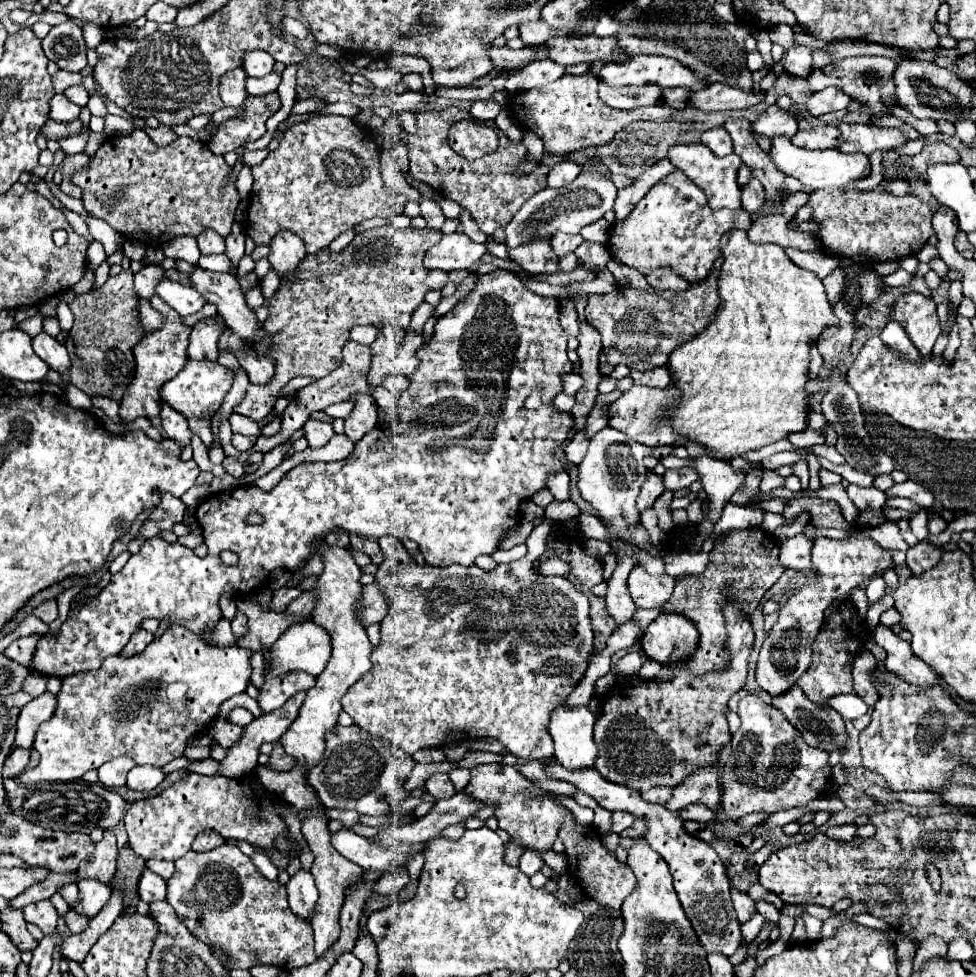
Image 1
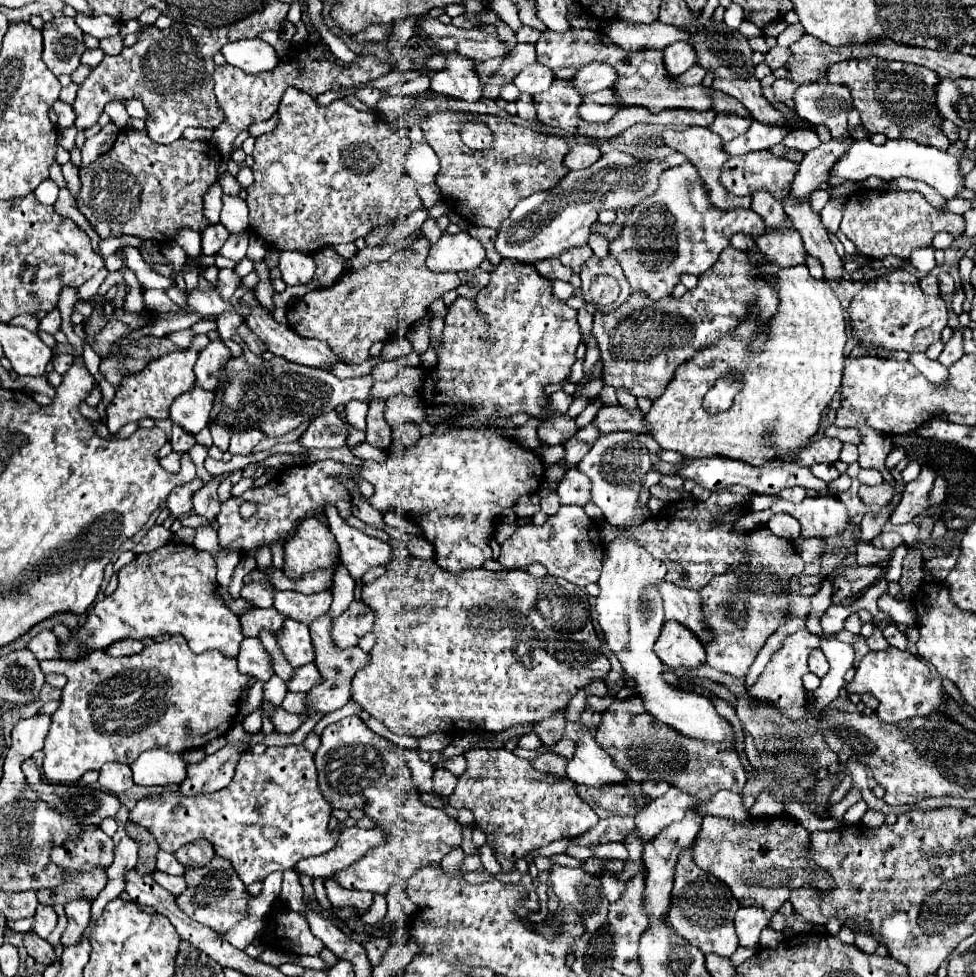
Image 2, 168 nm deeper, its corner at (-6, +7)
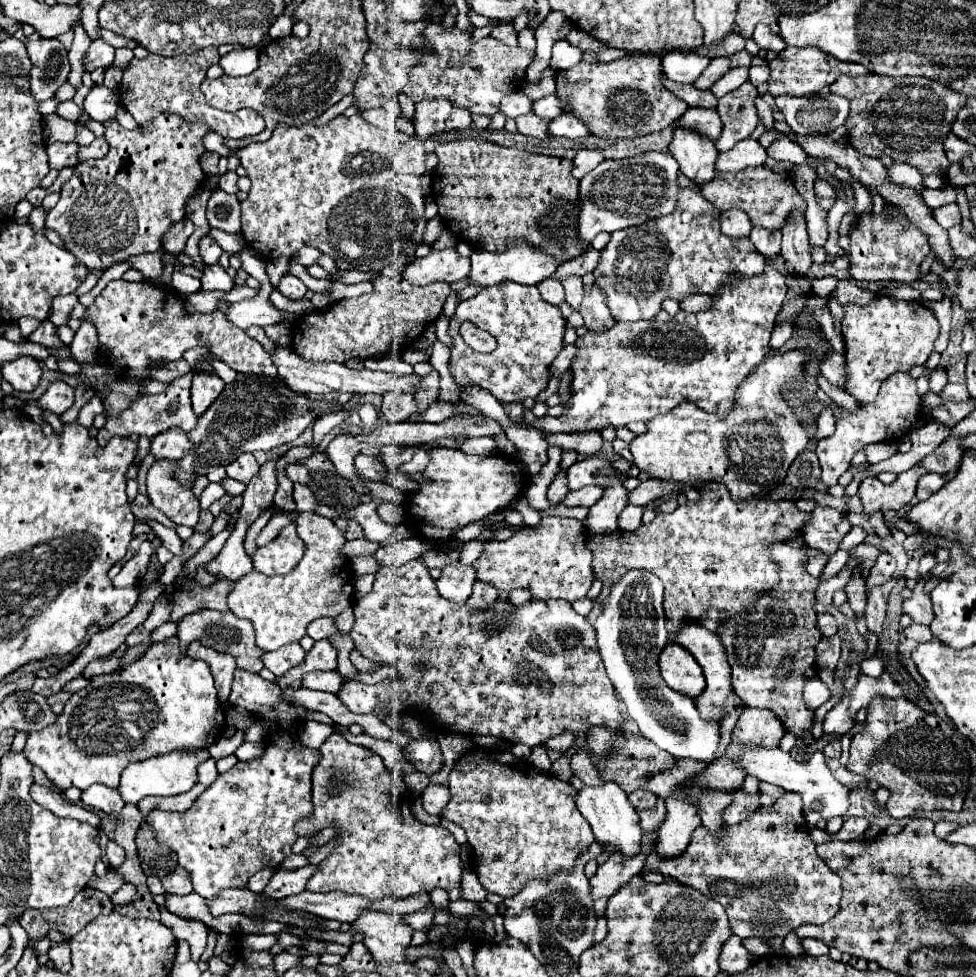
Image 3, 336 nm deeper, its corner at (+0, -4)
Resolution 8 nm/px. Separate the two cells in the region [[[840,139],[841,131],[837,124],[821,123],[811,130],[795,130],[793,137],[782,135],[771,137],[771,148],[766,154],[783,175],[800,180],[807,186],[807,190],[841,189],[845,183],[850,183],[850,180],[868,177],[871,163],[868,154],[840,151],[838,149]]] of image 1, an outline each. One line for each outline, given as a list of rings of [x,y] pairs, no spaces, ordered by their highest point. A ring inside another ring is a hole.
[[[821,123],[811,130],[795,130],[791,137],[792,144],[801,148],[813,149],[832,149],[837,150],[841,139],[841,131],[838,125],[831,123]]]
[[[789,136],[771,137],[771,148],[767,151],[767,157],[773,161],[775,167],[783,172],[783,175],[792,176],[800,180],[807,190],[817,190],[819,188],[839,188],[850,180],[865,179],[871,172],[869,155],[862,153],[844,152],[832,149],[801,148],[792,144]]]

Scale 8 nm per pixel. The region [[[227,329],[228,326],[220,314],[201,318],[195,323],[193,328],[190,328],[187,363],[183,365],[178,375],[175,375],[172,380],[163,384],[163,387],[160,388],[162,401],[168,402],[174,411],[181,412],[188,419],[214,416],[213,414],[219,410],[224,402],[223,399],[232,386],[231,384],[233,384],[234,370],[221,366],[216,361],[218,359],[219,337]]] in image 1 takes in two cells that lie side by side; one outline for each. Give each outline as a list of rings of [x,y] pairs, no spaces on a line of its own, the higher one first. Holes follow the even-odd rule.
[[[220,314],[201,318],[190,328],[187,355],[194,360],[207,359],[216,361],[218,358],[219,337],[228,326]]]
[[[188,358],[178,375],[160,388],[160,398],[168,402],[174,411],[181,412],[188,419],[212,417],[223,404],[223,399],[227,396],[234,378],[234,370],[221,366],[217,361]]]

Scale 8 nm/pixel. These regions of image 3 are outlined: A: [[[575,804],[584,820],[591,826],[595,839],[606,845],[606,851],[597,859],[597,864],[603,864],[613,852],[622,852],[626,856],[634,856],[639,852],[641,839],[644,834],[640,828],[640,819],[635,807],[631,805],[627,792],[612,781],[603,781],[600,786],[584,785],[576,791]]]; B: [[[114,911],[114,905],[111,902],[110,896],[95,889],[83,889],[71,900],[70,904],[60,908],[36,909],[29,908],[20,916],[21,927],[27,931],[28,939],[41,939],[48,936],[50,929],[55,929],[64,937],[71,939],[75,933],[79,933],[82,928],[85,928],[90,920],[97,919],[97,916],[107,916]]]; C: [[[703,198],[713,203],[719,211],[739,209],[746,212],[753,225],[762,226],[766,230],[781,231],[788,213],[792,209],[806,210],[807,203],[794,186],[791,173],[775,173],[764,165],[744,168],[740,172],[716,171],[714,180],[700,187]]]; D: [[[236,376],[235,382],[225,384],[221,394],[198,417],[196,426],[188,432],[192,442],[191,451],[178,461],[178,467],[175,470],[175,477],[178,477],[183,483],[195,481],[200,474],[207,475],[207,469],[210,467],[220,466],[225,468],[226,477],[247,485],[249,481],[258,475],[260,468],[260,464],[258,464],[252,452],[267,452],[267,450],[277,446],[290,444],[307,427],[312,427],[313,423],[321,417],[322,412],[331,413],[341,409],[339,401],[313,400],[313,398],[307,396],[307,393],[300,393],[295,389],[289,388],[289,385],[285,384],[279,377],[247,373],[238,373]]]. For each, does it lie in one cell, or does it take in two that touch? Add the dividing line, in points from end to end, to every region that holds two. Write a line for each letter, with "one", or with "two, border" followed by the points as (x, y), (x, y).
A: one
B: one
C: one
D: two, border (251, 453), (244, 452), (240, 454), (224, 467)

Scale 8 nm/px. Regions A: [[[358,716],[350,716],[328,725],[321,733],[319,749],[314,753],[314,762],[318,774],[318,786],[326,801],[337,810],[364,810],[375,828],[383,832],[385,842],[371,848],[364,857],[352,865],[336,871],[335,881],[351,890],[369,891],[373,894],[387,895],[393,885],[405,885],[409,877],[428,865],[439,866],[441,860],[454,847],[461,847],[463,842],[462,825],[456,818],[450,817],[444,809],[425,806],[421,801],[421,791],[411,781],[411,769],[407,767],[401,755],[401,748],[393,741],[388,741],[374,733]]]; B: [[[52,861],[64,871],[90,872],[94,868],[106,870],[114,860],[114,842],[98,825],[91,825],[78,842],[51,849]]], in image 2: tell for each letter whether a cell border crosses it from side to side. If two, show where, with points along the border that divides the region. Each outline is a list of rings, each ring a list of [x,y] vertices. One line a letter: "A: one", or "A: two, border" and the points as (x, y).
A: one
B: one

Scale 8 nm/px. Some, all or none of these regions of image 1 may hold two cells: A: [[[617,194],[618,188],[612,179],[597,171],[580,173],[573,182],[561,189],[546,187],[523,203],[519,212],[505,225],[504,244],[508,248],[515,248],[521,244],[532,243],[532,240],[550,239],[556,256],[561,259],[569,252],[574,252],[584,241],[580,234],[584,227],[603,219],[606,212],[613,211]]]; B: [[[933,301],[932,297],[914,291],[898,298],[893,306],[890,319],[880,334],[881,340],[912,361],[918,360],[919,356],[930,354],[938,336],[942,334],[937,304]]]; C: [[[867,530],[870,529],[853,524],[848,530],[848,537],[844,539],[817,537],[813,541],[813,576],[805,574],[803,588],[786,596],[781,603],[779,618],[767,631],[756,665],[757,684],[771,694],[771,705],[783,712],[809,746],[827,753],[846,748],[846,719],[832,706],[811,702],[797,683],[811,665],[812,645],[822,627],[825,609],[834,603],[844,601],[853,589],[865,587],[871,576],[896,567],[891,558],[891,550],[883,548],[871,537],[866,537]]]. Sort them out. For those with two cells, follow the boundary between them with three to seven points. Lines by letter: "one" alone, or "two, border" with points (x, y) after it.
A: two, border (579, 233), (568, 234), (564, 231), (556, 230), (549, 238)
B: two, border (890, 318), (892, 317), (904, 329), (919, 355)
C: two, border (796, 684), (782, 694), (777, 694), (773, 697)

